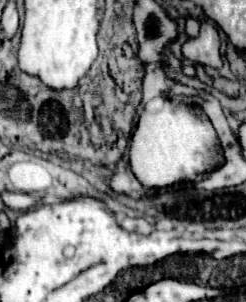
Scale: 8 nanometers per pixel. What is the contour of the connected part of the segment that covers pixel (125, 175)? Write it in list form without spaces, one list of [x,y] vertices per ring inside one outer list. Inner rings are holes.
[[[121,160],[115,170],[113,170],[113,176],[109,180],[109,186],[115,190],[115,192],[121,192],[121,194],[129,194],[129,196],[143,196],[143,188],[141,184],[137,182],[137,178],[131,174],[131,170],[127,168],[127,164]]]

